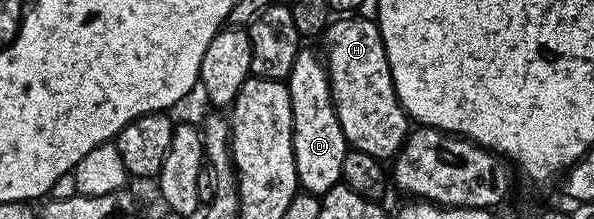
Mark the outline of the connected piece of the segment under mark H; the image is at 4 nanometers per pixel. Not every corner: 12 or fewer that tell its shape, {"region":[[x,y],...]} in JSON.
{"region":[[380,25],[322,37],[332,105],[355,151],[391,161],[410,117]]}

